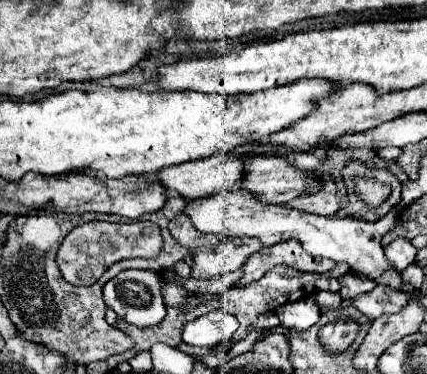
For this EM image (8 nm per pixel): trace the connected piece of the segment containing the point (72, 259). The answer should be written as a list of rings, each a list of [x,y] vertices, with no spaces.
[[[89,221],[75,227],[67,239],[59,245],[57,265],[61,275],[71,285],[93,285],[105,269],[113,263],[123,259],[137,259],[137,257],[157,257],[161,253],[163,239],[159,225],[151,221],[131,221],[131,223],[109,223],[109,221]]]

